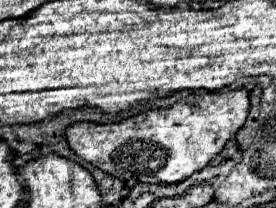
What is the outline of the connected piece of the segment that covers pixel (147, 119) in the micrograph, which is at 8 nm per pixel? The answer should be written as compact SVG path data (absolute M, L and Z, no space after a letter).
M246 88L208 92L192 104L174 104L170 108L150 110L112 124L78 124L66 130L68 146L76 156L94 164L120 180L136 178L150 184L178 184L200 172L228 140L244 126L250 110Z

